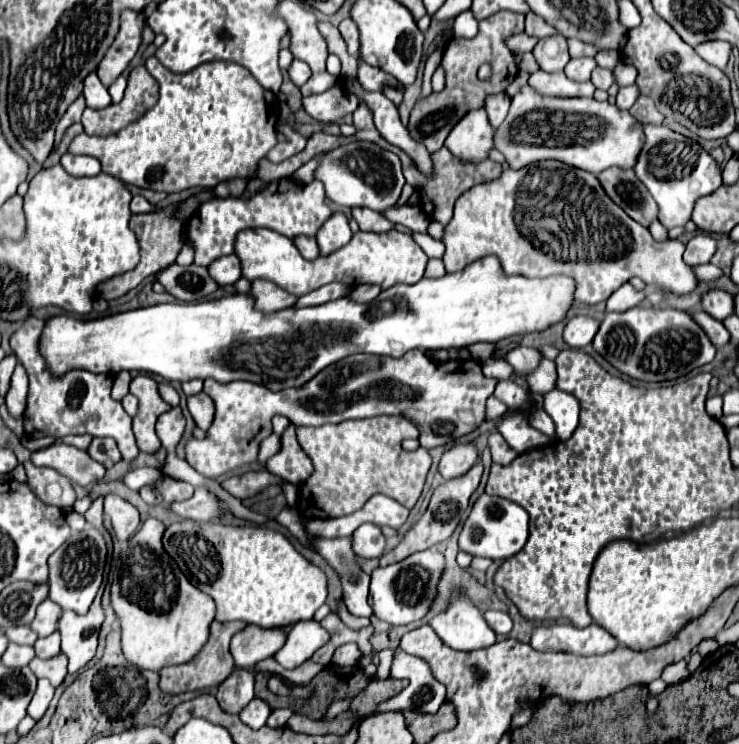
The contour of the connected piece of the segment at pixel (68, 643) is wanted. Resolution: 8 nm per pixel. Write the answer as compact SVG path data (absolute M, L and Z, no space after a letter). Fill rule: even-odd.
M100 595L92 601L86 615L64 611L58 619L58 633L62 637L60 649L68 657L68 673L80 671L96 653L100 623L104 613L100 607Z

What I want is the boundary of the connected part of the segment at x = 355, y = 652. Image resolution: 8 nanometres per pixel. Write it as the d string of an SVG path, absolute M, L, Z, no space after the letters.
M348 643L348 645L340 645L336 651L334 651L334 657L332 661L340 667L350 667L350 665L356 665L360 661L362 653L358 649L358 645L354 643Z

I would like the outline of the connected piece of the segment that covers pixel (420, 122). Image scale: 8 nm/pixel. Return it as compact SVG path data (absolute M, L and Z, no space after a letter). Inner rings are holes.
M500 11L484 21L480 21L478 35L474 39L452 39L442 55L444 71L446 71L446 87L440 93L430 93L426 99L418 99L408 121L408 131L414 141L426 145L428 151L436 151L444 145L444 139L452 131L452 125L460 117L464 117L470 109L484 107L484 97L488 93L504 91L516 77L518 69L514 65L512 51L504 45L504 39L524 31L524 15L514 11ZM488 63L492 67L492 75L488 79L478 79L478 67Z

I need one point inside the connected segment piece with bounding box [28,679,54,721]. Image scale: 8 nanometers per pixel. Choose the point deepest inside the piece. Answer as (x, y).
(45, 692)

